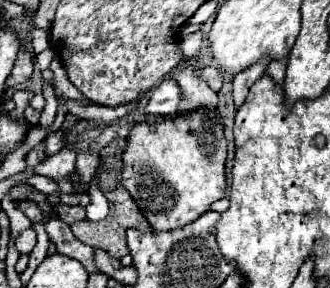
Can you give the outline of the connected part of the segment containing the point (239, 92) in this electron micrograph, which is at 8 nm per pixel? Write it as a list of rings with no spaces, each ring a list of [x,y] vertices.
[[[253,64],[247,72],[241,72],[239,76],[235,76],[233,80],[233,100],[235,100],[235,110],[241,108],[243,100],[247,100],[249,88],[253,86],[255,80],[259,80],[259,76],[263,76],[265,72],[265,64]]]

